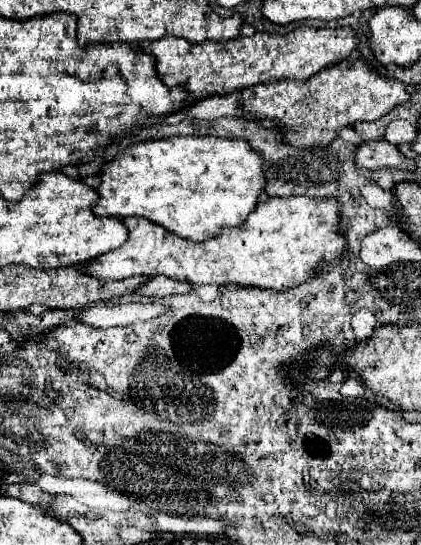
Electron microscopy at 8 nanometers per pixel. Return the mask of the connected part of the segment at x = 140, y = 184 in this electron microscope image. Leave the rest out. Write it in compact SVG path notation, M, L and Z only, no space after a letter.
M175 136L139 142L103 166L97 216L143 216L169 232L205 242L223 228L239 228L265 192L263 158L243 138Z

